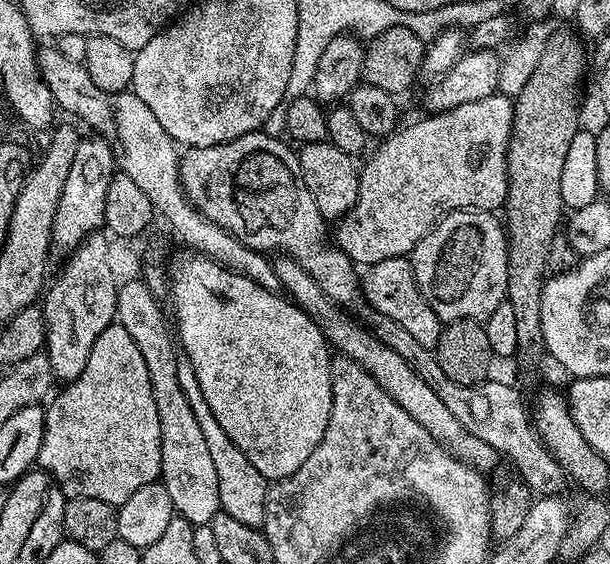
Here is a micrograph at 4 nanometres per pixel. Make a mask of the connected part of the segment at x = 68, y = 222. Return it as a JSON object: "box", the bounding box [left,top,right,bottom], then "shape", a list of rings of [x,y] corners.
{"box":[52,133,116,249],"shape":[[[94,133],[80,138],[77,153],[73,153],[73,165],[69,165],[69,177],[65,177],[65,189],[61,189],[61,201],[57,205],[57,217],[53,221],[52,244],[56,248],[74,249],[89,235],[103,227],[105,197],[109,194],[109,181],[116,174],[115,158],[111,146],[102,135]]]}

